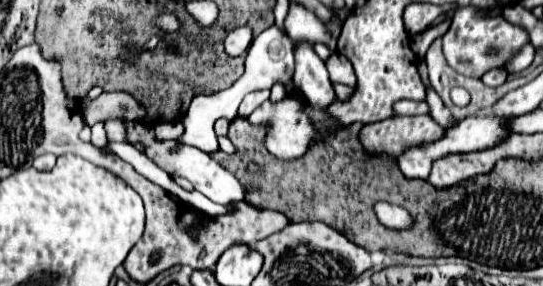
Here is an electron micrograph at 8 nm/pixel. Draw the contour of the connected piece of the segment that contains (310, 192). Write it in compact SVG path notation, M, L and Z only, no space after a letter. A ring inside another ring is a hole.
M233 119L229 127L229 139L237 147L237 153L213 155L229 173L233 173L241 185L247 189L247 199L259 209L281 211L289 217L289 221L323 221L333 229L345 233L351 239L365 247L367 251L375 249L393 249L405 253L409 245L417 245L417 241L425 241L429 237L429 221L433 221L433 209L441 209L445 201L449 201L449 193L453 189L437 189L425 179L407 179L393 157L385 153L369 153L361 145L359 131L363 123L353 123L349 129L339 129L333 137L315 145L301 161L277 161L263 145L265 129L261 125L251 125L247 119ZM255 161L263 165L263 175L253 177L247 173L247 163ZM377 201L387 201L405 207L413 223L409 229L389 229L383 227L375 215L373 205Z

